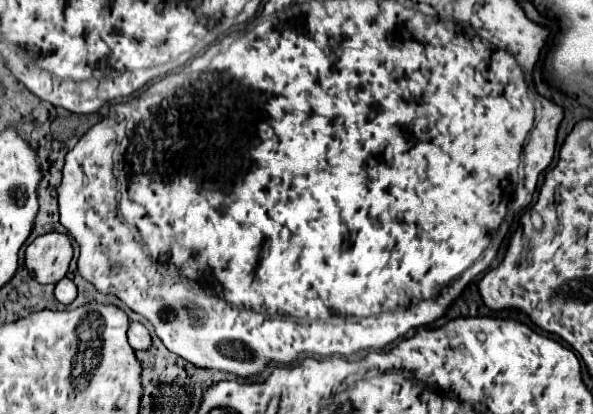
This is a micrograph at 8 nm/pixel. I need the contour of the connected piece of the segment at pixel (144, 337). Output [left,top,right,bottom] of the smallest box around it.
[128,322,150,350]

